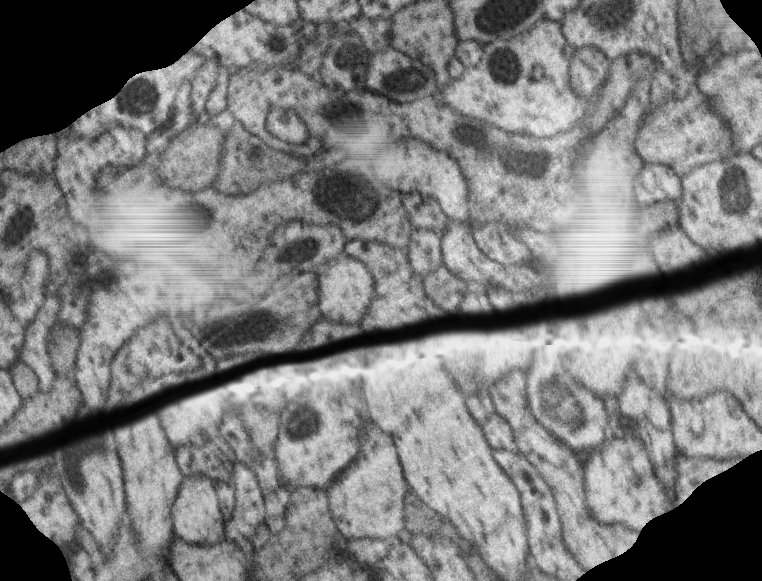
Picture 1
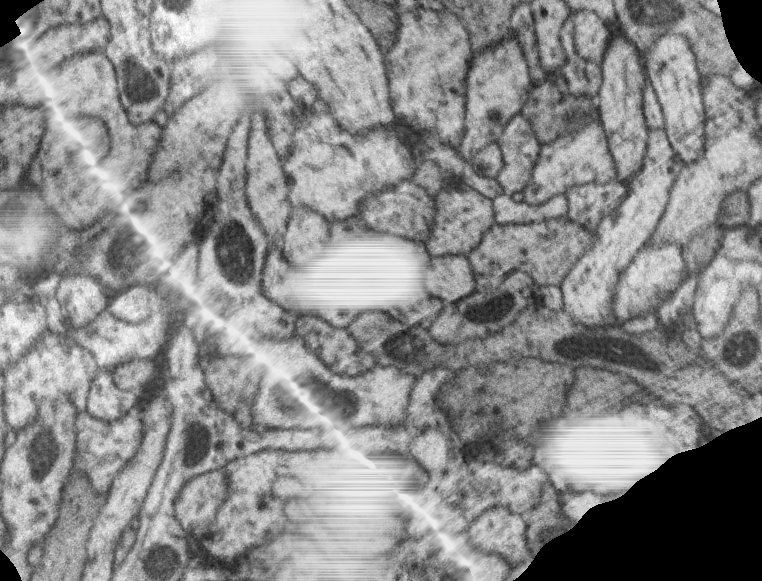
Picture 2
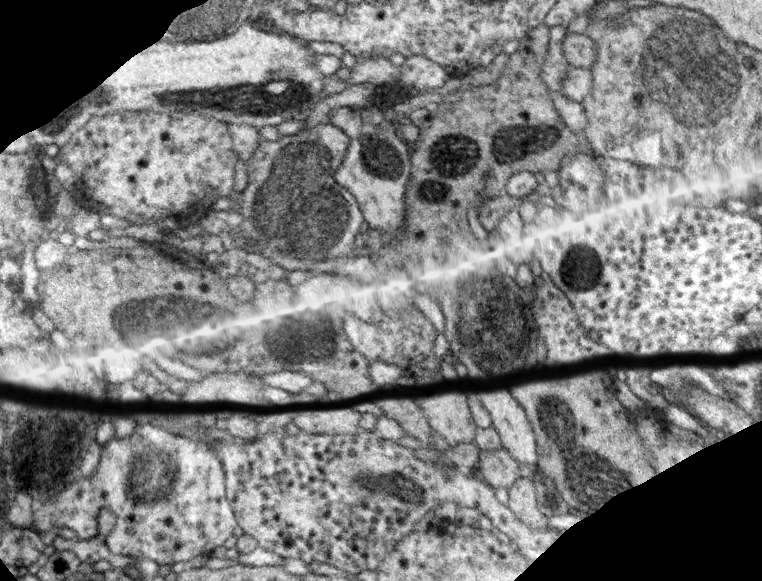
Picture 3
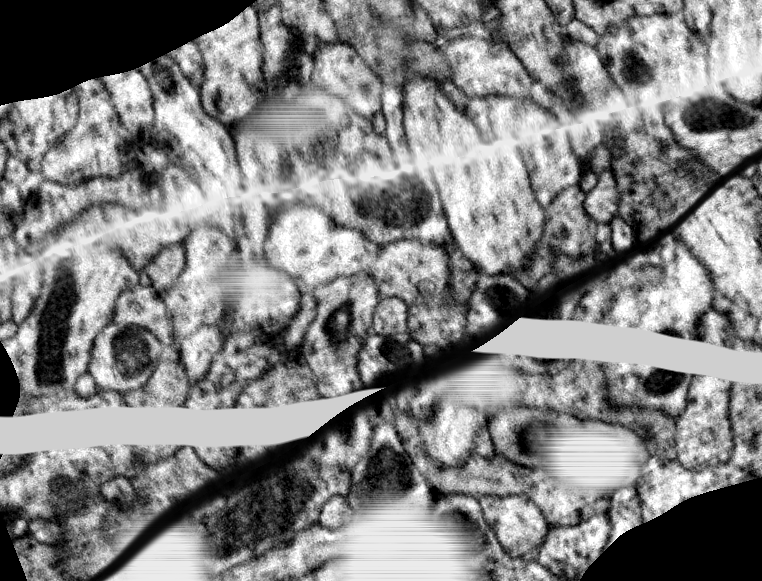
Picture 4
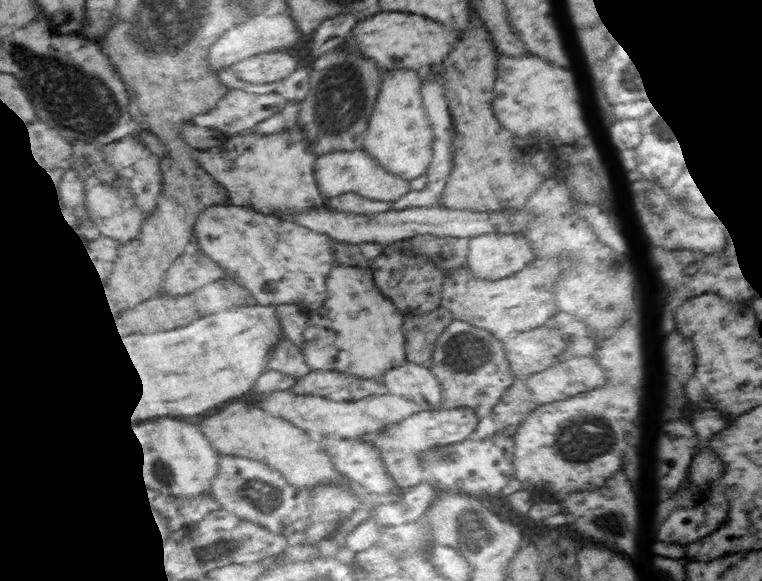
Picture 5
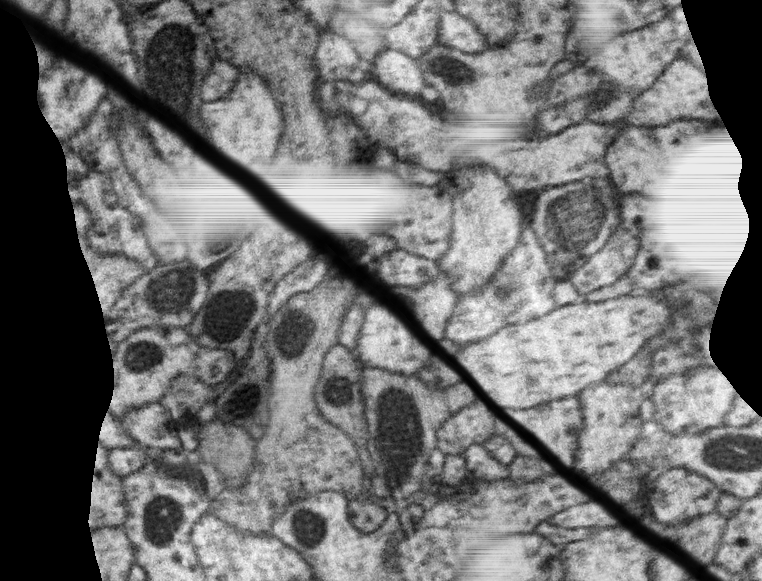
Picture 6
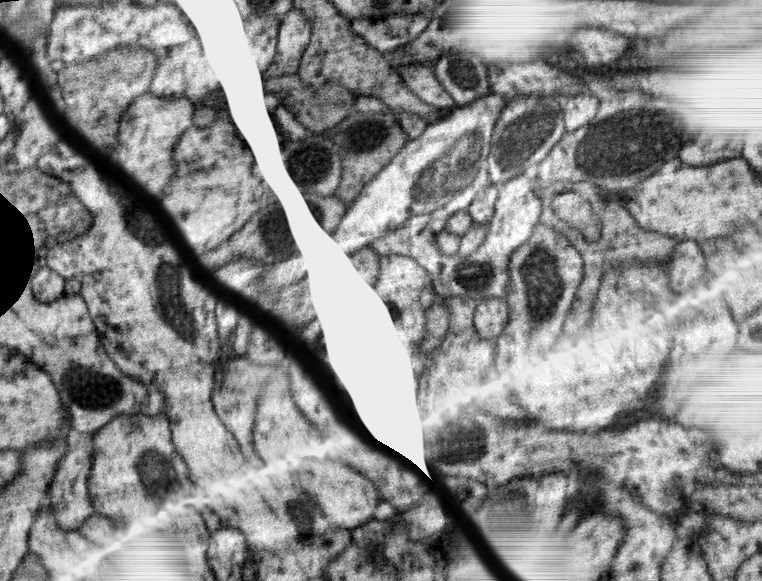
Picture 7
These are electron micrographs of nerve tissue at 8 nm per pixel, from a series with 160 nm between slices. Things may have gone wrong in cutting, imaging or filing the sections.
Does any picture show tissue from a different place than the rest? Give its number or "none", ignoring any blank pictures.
3

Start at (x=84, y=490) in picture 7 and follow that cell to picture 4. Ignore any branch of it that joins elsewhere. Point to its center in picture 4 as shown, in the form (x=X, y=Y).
(x=696, y=13)

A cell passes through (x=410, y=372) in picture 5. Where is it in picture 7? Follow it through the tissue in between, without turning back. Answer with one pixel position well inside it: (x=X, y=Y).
(x=491, y=317)

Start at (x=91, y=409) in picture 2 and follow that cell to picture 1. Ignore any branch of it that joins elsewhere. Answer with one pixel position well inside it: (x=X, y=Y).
(x=653, y=183)

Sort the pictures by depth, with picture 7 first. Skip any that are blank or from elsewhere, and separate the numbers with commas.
7, 4, 6, 1, 2, 5

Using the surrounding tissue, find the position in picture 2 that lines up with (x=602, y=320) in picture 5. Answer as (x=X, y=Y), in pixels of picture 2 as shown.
(x=403, y=369)

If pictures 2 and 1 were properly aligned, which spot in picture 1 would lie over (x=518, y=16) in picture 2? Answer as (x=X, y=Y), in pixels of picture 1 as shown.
(x=273, y=534)

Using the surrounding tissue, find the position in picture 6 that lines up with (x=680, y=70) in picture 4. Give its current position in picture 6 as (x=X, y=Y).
(x=612, y=568)

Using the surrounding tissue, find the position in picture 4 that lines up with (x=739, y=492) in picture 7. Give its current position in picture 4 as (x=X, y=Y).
(x=99, y=187)

